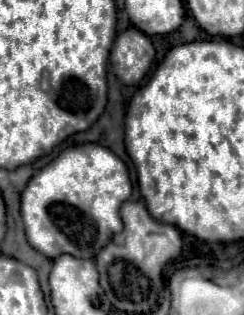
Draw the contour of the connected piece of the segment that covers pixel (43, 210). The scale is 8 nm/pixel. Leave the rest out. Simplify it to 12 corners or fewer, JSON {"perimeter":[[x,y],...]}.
{"perimeter":[[63,151],[21,193],[27,241],[95,259],[123,231],[125,163]]}

